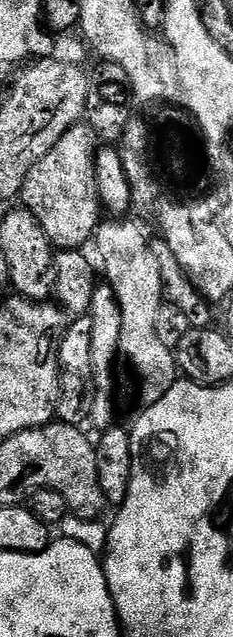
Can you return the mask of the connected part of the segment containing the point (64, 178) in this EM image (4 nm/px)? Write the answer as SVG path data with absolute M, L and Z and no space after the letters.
M86 123L73 125L28 171L20 194L21 204L40 223L55 250L76 251L95 240L95 233L103 220L104 206L98 195L98 176L94 170L96 134Z

